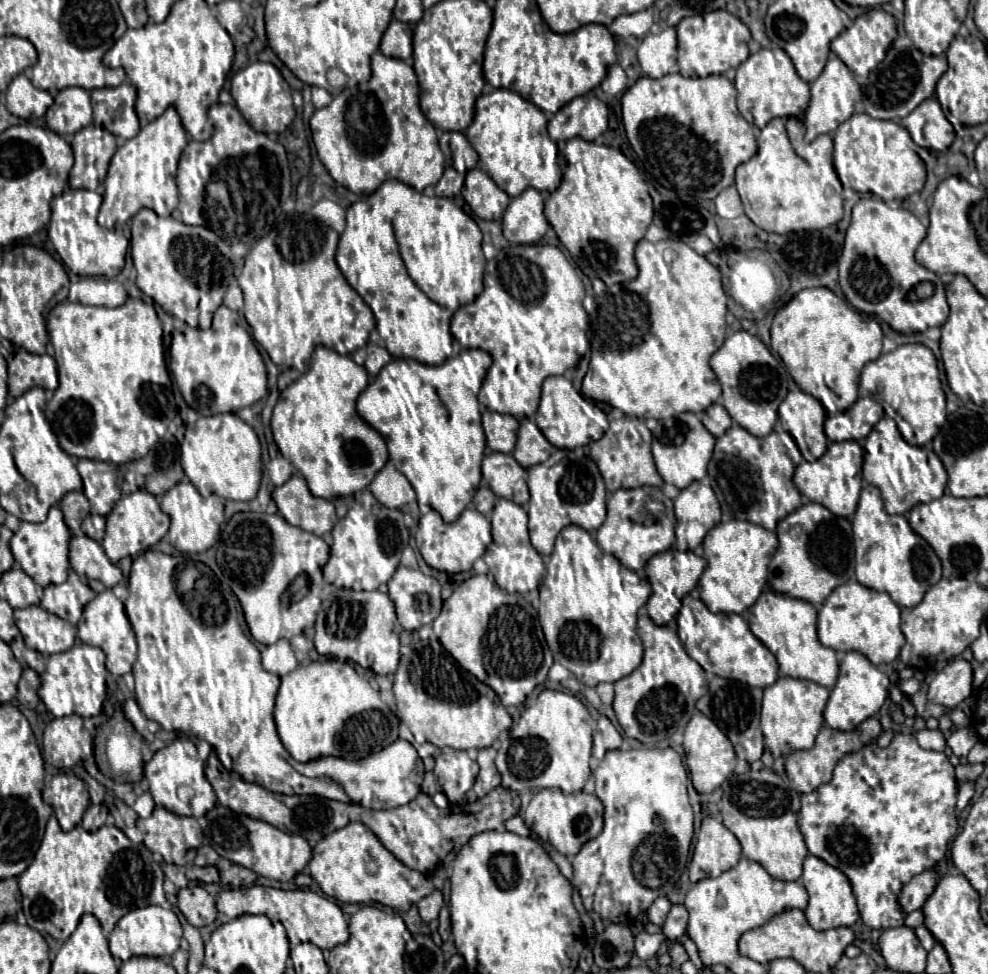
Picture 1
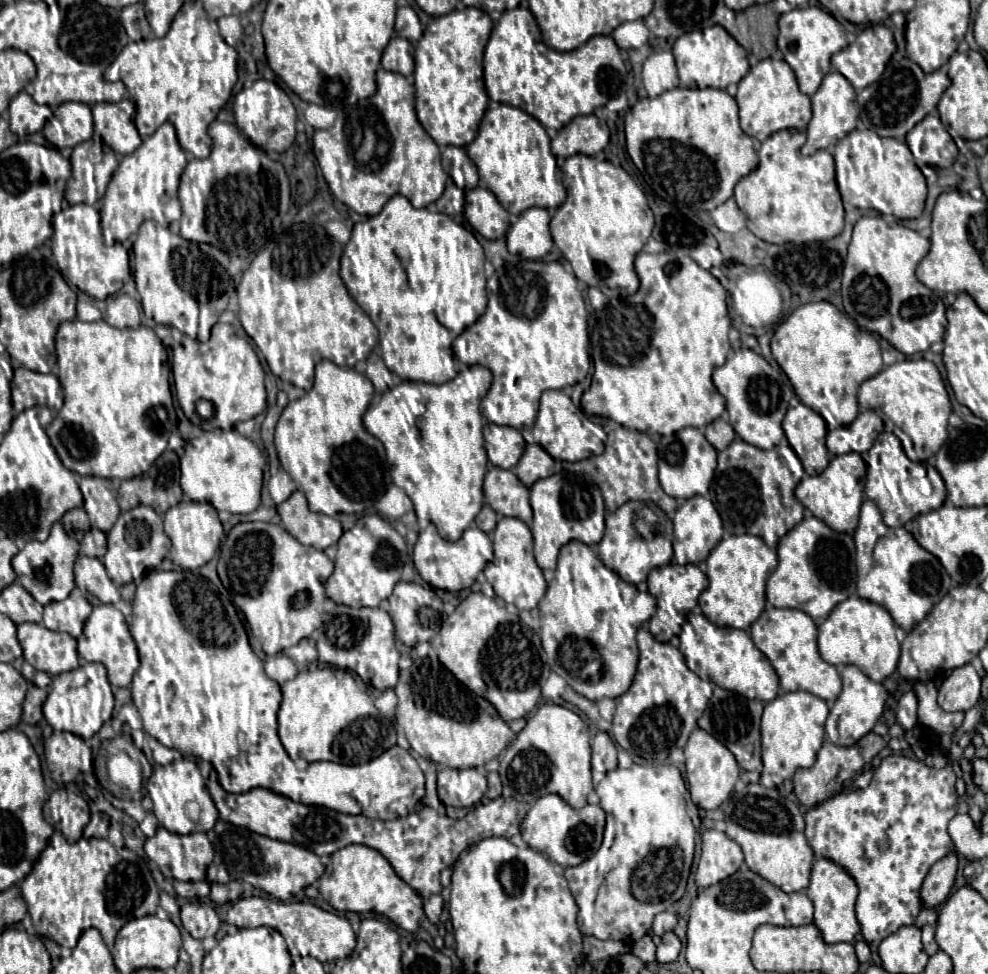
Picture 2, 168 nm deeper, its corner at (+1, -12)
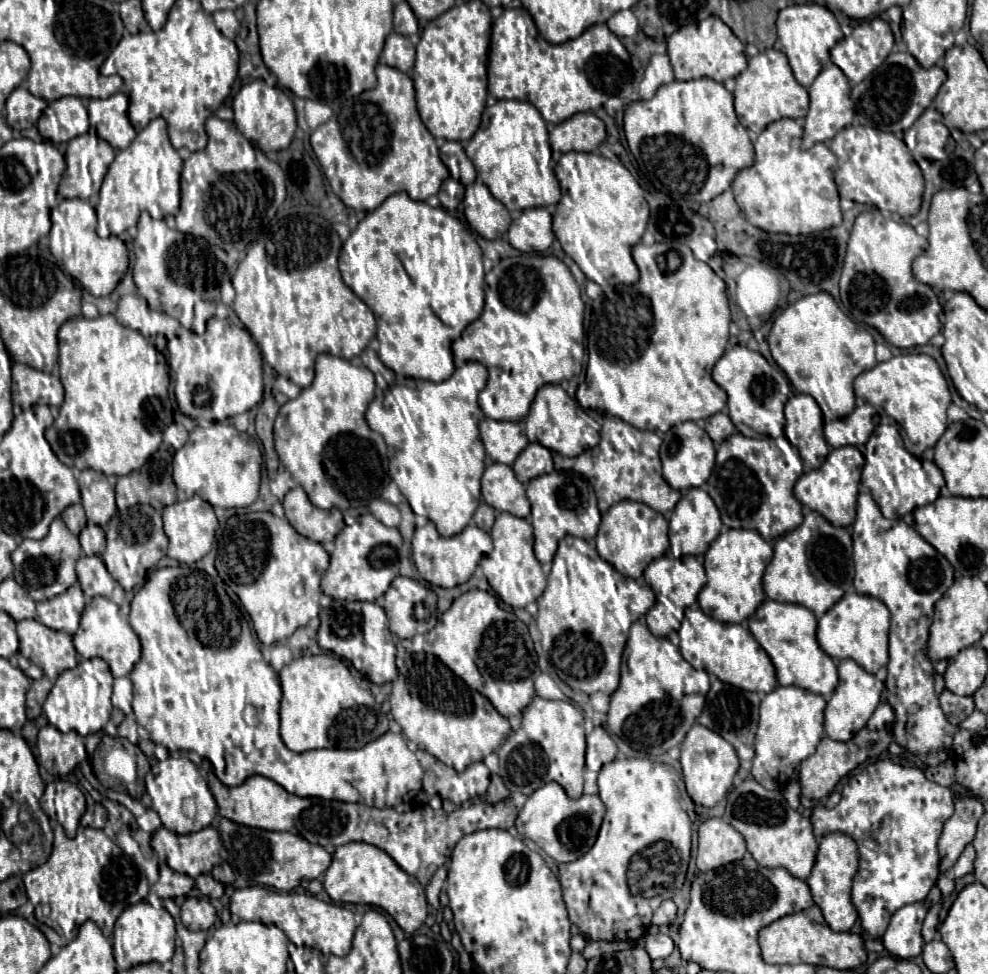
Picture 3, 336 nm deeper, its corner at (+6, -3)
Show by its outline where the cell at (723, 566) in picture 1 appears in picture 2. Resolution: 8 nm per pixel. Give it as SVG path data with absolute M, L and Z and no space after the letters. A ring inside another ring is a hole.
M730 535L712 549L706 565L710 583L698 599L702 613L720 627L748 629L764 611L766 579L778 565L776 549L768 547L756 535Z

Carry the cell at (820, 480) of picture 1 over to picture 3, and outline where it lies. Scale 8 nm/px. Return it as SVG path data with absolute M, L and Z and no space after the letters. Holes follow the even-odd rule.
M843 446L829 452L827 460L821 468L805 472L795 484L795 498L809 506L811 510L819 512L827 518L833 526L849 526L855 520L855 506L857 506L857 488L859 476L863 468L863 454L855 446Z

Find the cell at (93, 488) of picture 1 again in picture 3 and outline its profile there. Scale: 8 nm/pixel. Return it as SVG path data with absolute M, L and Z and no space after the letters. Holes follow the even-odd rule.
M83 470L77 482L81 488L81 500L87 520L97 526L105 526L117 512L115 492L107 476L97 470Z

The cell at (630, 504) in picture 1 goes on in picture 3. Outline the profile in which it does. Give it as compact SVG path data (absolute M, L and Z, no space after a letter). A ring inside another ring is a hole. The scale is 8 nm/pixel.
M621 500L613 504L599 526L597 532L597 552L603 560L607 560L615 570L619 570L627 578L641 578L647 564L655 558L661 558L669 550L669 522L661 512L655 512L647 504L635 500Z

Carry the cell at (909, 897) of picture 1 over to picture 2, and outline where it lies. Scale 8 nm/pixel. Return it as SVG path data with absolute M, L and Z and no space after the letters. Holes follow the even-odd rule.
M954 849L944 859L932 865L922 885L924 907L936 907L948 899L956 881L956 869L958 869L958 855Z

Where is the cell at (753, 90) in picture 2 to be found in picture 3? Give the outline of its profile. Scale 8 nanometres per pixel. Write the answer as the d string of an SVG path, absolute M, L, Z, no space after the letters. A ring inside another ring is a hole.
M765 50L749 58L749 66L735 78L735 112L739 122L753 132L761 132L771 122L781 118L803 118L809 108L807 90L795 80L787 56L779 50Z

